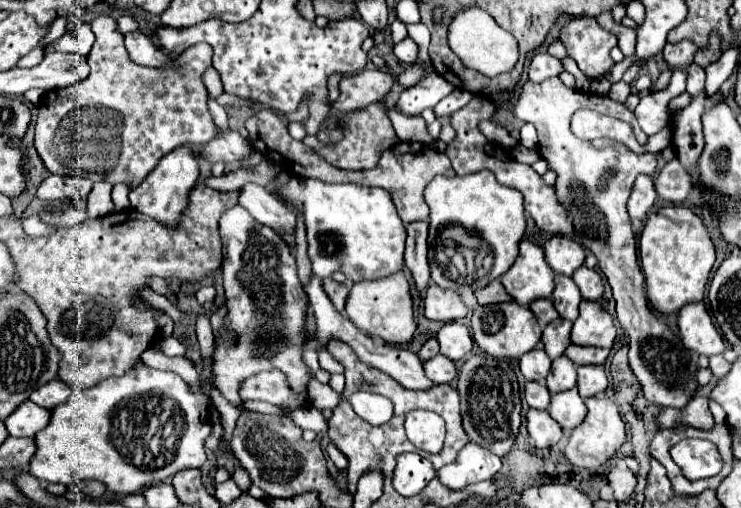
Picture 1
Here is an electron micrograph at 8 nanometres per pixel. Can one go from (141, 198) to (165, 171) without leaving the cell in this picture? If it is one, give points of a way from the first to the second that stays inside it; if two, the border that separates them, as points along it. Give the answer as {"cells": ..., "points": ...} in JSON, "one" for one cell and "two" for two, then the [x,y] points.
{"cells":"one","points":[[159,186]]}

